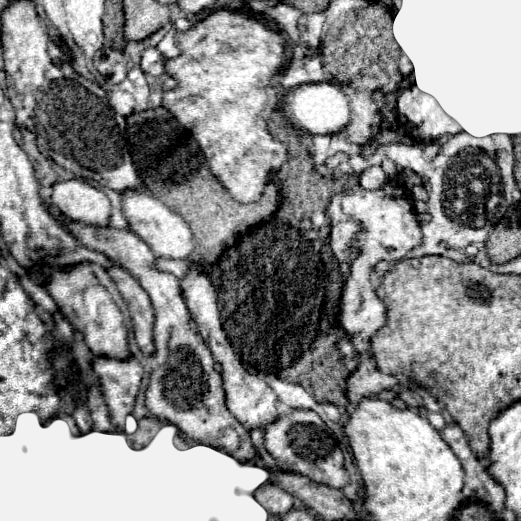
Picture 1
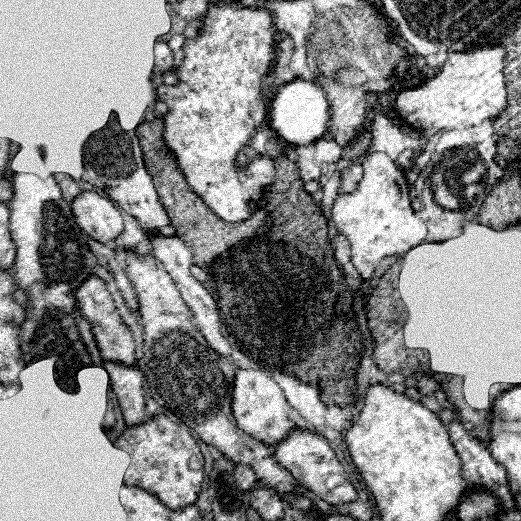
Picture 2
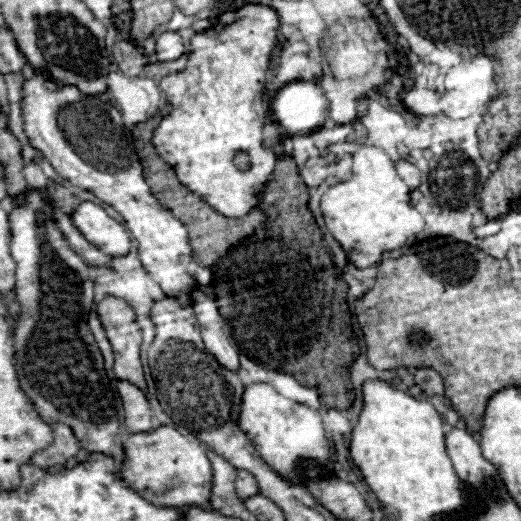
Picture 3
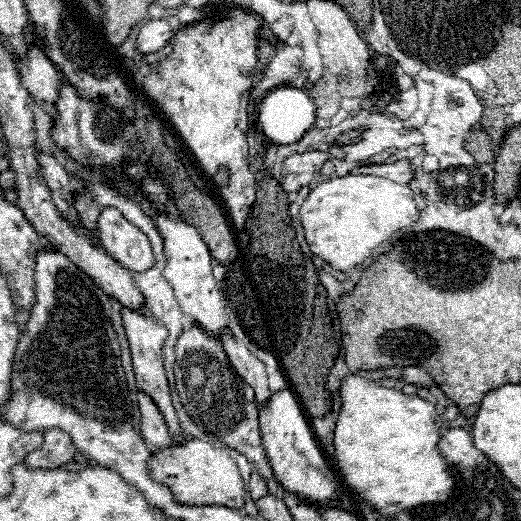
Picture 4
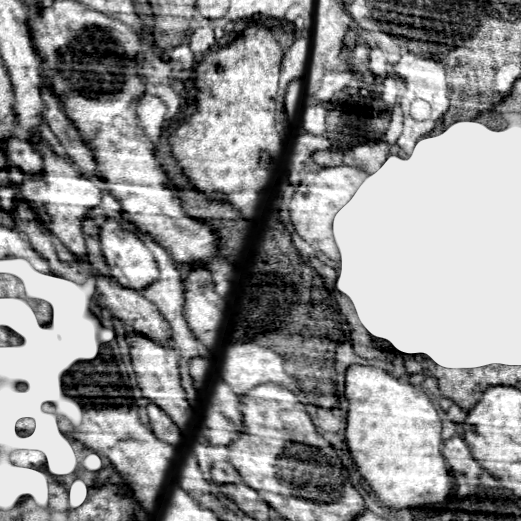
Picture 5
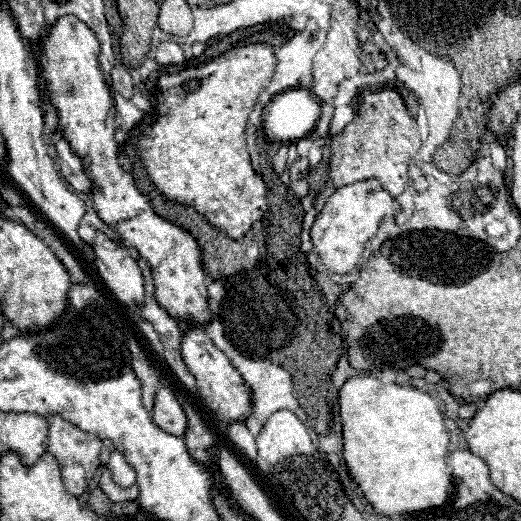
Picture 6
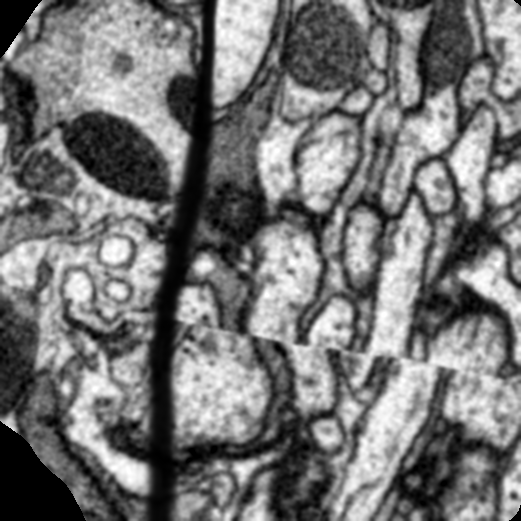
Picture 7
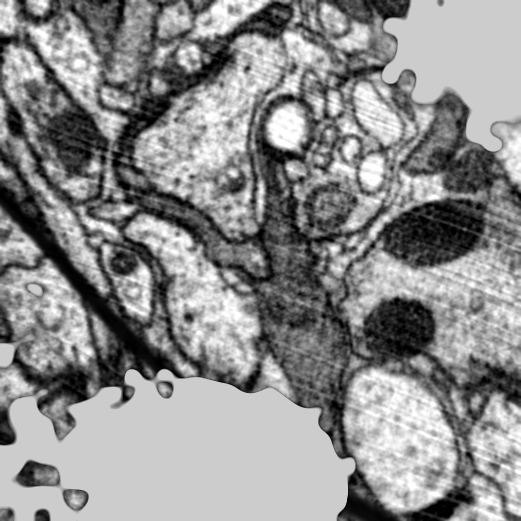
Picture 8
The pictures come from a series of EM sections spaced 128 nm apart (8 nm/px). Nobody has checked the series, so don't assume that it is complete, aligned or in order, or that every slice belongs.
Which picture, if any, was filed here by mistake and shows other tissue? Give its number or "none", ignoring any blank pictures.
none

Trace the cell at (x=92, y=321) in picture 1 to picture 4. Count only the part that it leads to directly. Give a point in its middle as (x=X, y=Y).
(x=147, y=337)

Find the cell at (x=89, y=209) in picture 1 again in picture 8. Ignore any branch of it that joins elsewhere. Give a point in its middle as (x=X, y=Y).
(x=133, y=282)

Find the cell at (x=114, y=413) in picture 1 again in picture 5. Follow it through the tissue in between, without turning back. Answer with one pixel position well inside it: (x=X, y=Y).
(x=167, y=430)

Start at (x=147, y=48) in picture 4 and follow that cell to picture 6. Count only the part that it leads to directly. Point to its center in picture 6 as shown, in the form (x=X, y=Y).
(x=169, y=54)

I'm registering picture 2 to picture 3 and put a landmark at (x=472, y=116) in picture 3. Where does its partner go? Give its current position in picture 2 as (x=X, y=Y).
(x=472, y=121)

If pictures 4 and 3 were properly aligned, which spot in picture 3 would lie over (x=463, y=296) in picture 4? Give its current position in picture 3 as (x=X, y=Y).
(x=459, y=284)

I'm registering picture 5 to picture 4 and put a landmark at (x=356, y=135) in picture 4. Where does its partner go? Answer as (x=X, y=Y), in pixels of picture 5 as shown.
(x=339, y=120)

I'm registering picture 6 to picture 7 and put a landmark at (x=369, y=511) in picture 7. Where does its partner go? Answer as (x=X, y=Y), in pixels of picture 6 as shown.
(x=10, y=155)

